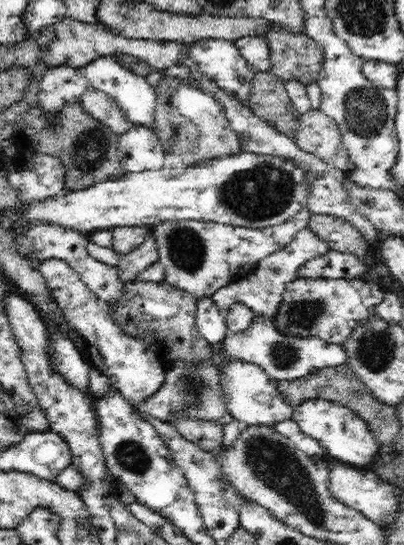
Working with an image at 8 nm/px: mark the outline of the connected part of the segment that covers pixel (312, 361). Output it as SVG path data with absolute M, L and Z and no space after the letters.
M308 227L298 231L291 243L279 251L266 255L248 276L238 282L226 285L211 298L219 311L227 312L230 304L240 301L253 310L254 320L242 332L228 334L224 340L225 356L260 365L273 379L291 381L305 377L323 367L337 367L346 363L346 350L342 345L328 343L320 336L294 336L282 332L276 323L280 311L281 297L286 285L298 278L297 270L310 259L319 257L330 250L328 243L315 235Z

